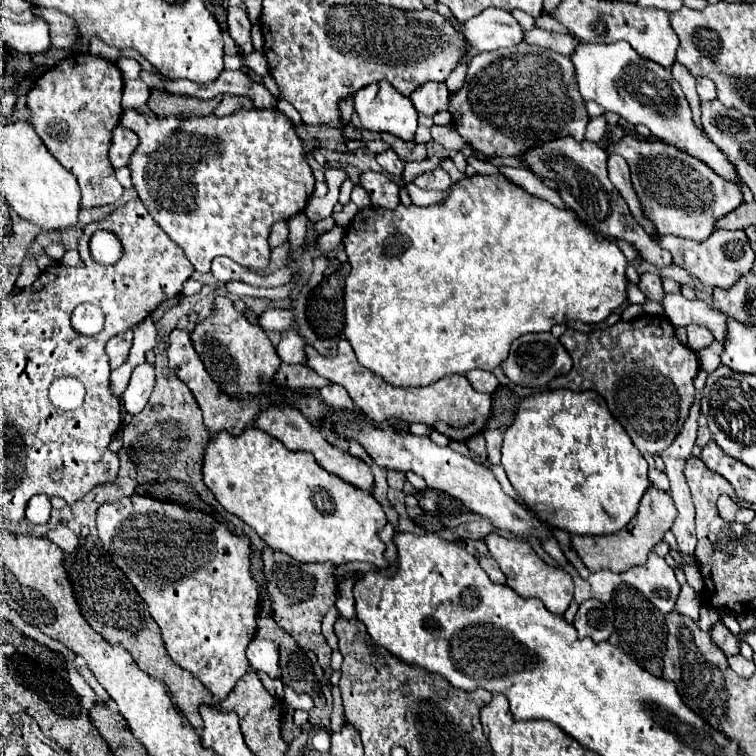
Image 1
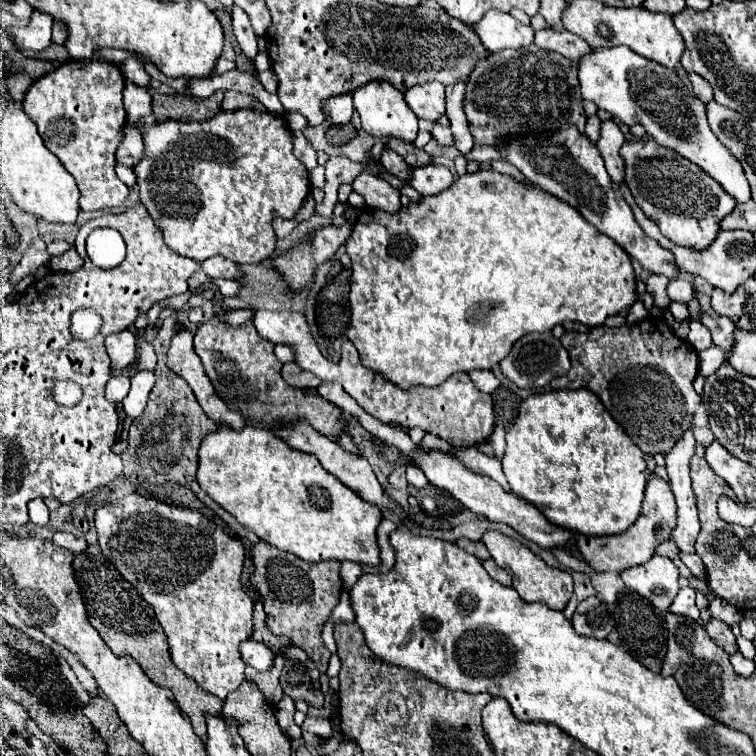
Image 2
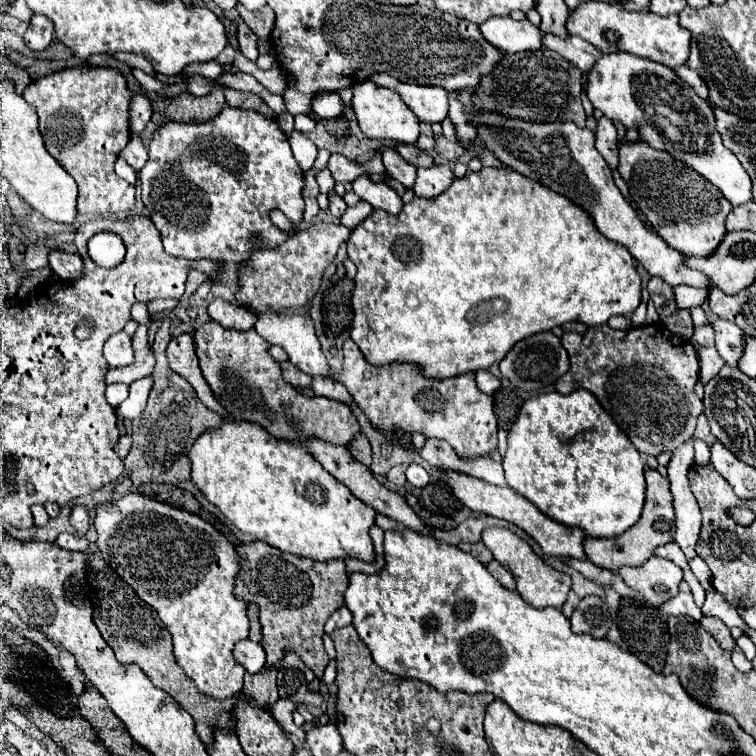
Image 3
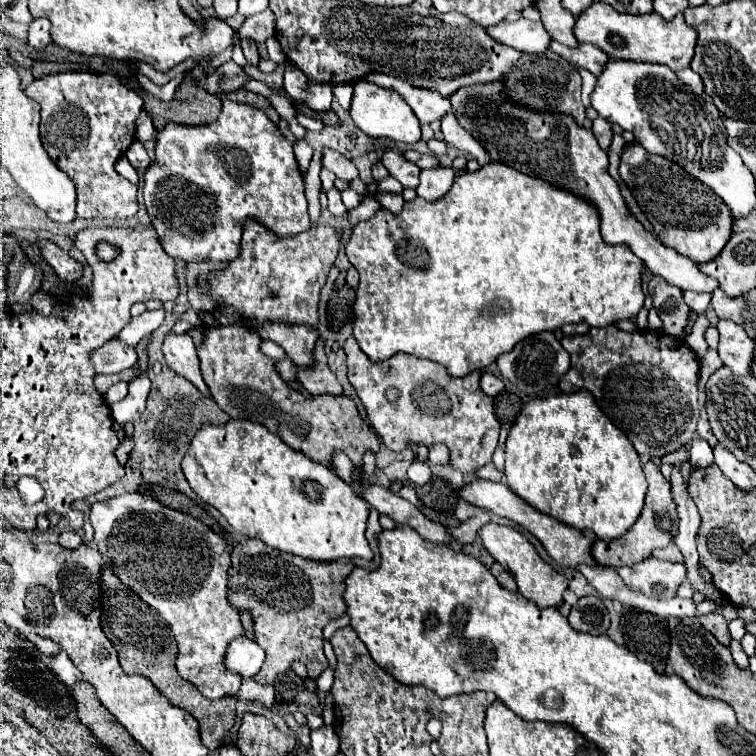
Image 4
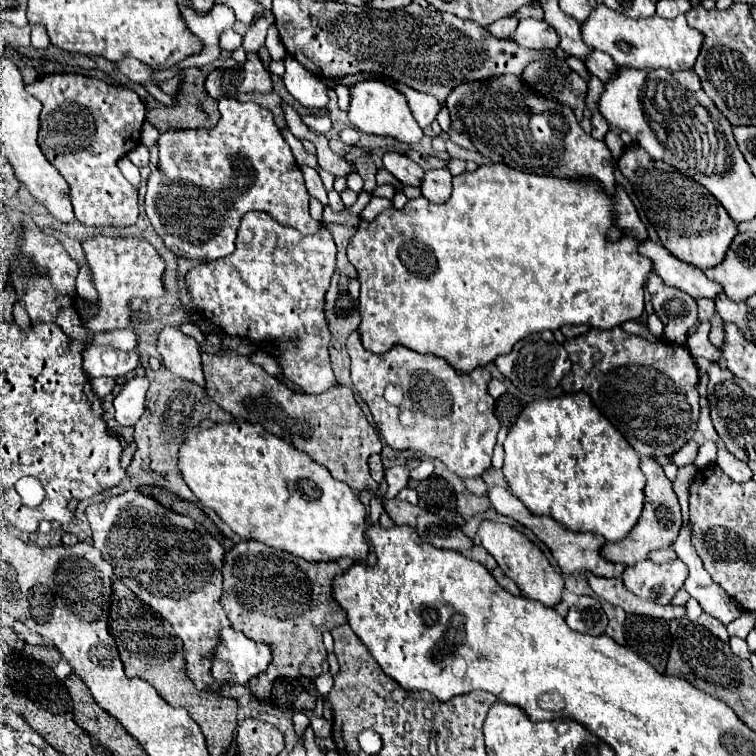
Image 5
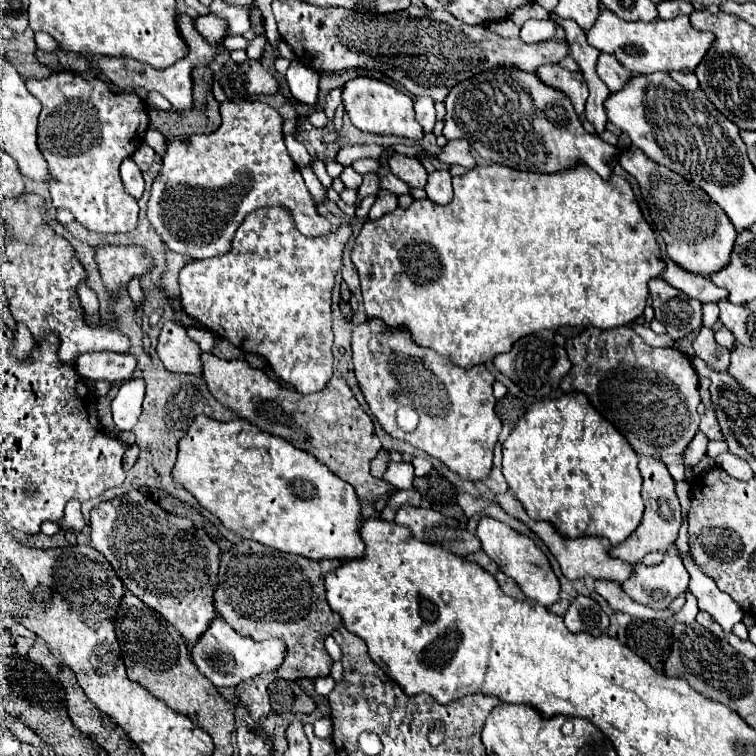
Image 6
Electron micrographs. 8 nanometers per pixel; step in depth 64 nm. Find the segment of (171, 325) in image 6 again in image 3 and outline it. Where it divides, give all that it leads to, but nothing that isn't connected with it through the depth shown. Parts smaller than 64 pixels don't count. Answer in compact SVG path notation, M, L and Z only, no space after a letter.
M180 334L174 336L168 344L166 350L168 356L168 366L178 372L182 378L186 378L192 388L196 390L198 398L202 400L202 404L214 412L218 412L222 418L228 418L228 412L222 408L222 404L214 398L208 382L204 380L200 366L198 366L198 356L194 352L194 338L190 334Z

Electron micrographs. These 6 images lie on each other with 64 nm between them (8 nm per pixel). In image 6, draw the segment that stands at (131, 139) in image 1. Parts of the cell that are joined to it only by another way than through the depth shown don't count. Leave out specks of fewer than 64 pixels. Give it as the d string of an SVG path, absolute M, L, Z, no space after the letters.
M142 144L130 158L138 164L140 170L148 170L152 166L152 162L154 162L154 150L148 144Z

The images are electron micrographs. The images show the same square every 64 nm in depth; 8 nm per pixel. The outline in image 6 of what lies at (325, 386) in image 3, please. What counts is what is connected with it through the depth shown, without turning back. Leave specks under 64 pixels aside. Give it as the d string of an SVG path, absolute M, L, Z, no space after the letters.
M260 208L250 212L244 222L240 224L240 228L236 230L234 242L232 242L232 250L224 256L216 256L216 258L208 258L208 260L194 260L190 264L186 264L180 272L180 292L182 292L182 306L186 310L186 314L190 314L192 318L196 318L198 322L202 322L206 328L210 328L214 334L218 334L220 338L230 340L234 346L238 346L244 352L254 352L258 356L262 356L270 368L274 370L276 376L280 376L282 380L286 380L288 384L292 384L300 394L314 394L320 392L332 378L332 316L330 316L330 294L334 288L334 276L336 272L342 268L342 250L344 244L350 238L350 226L340 226L336 232L330 232L326 236L316 236L316 238L308 238L304 234L298 232L298 228L292 224L292 216L288 216L288 212L284 212L284 208Z

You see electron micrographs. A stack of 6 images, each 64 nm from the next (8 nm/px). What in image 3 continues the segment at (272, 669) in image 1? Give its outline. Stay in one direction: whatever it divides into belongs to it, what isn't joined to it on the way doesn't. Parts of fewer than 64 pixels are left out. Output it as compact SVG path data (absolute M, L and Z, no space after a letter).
M242 640L234 648L236 662L246 668L246 672L260 672L266 666L266 652L258 642L252 640Z

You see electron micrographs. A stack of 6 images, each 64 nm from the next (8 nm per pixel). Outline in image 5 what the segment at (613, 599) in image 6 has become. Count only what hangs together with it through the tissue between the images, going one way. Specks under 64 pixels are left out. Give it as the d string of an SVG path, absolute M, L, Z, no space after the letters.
M588 574L588 584L592 586L592 590L600 598L604 598L606 602L610 602L614 606L624 608L628 614L642 614L642 616L664 618L664 620L686 616L686 606L676 606L674 604L660 606L656 602L636 598L636 594L632 594L630 590L624 588L620 578L600 578L600 576L594 576L594 574Z

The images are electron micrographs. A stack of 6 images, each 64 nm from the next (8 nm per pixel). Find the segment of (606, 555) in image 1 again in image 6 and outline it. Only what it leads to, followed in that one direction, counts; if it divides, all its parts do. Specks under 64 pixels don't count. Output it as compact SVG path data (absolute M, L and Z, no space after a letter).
M640 458L640 474L644 478L644 486L642 486L642 496L644 496L644 516L640 526L620 544L610 548L610 556L612 558L620 558L628 564L636 564L640 562L648 552L666 552L678 538L678 530L680 530L680 500L676 496L674 490L674 480L668 474L664 462L656 460L656 458Z

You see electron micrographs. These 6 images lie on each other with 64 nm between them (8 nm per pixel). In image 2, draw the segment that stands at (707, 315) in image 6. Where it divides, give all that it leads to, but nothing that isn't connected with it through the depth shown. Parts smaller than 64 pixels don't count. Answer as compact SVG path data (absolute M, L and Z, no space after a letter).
M681 278L669 281L667 285L667 294L670 298L680 300L680 302L690 302L692 296L696 296L694 290L692 290L692 286Z

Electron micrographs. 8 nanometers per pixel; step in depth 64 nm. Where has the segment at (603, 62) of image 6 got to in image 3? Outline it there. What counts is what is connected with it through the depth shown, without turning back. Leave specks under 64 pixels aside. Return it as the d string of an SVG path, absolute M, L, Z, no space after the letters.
M544 34L542 36L542 46L558 52L560 56L570 60L580 70L588 68L588 64L592 64L592 60L596 60L596 56L600 56L598 48L594 48L586 40L582 40L578 36L572 36L572 34L568 34L566 38L560 38L560 36L554 36L554 34Z

